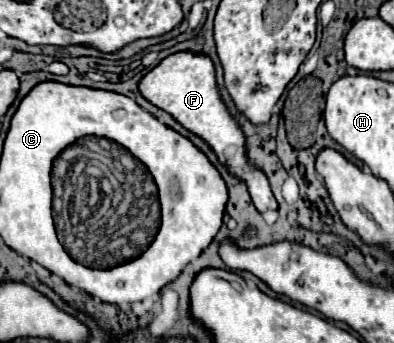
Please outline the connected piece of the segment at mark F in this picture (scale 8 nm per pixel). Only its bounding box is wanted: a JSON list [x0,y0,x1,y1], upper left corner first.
[138,52,278,212]

